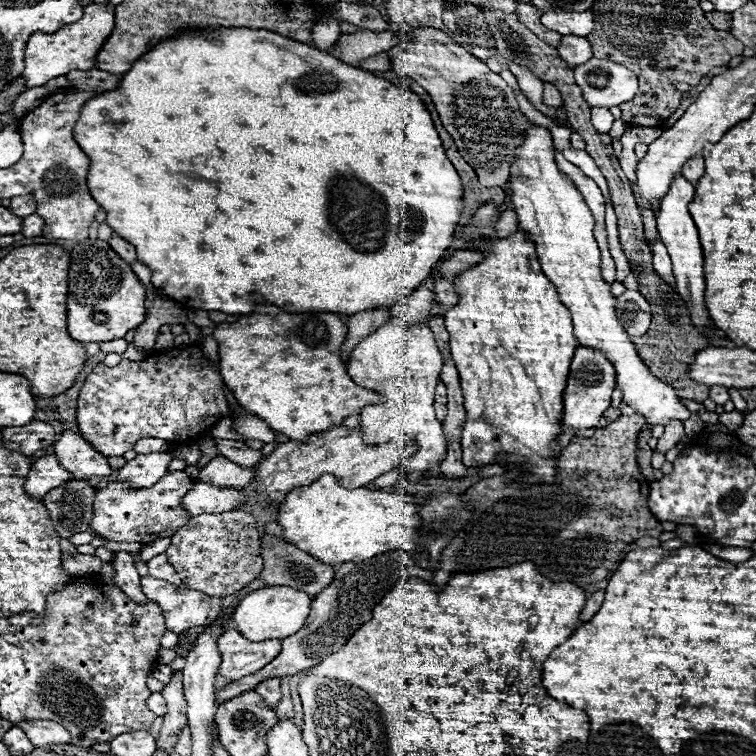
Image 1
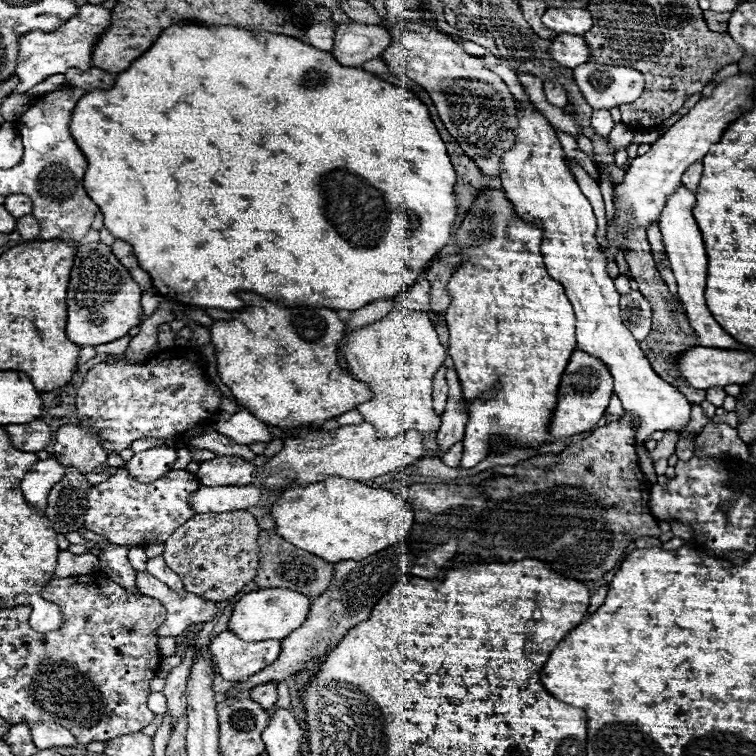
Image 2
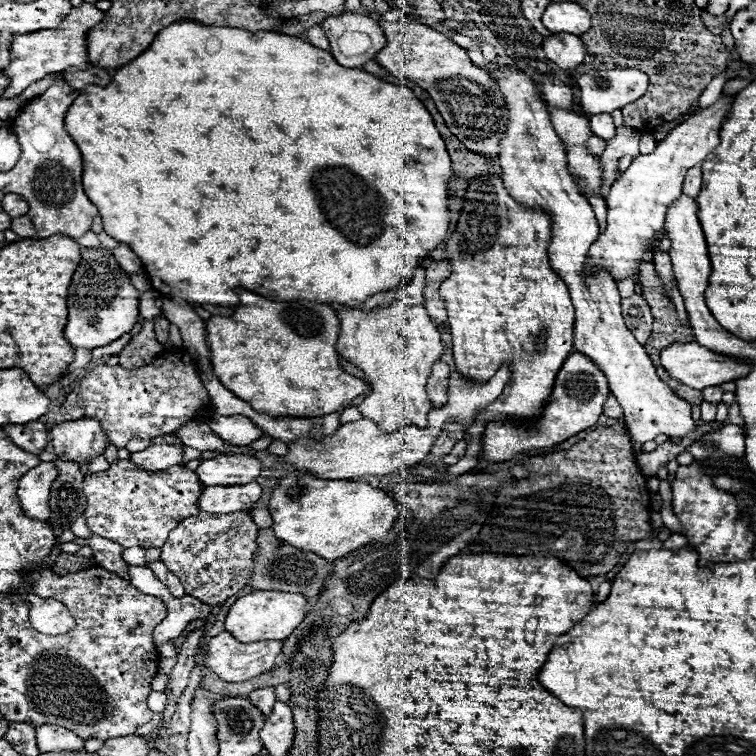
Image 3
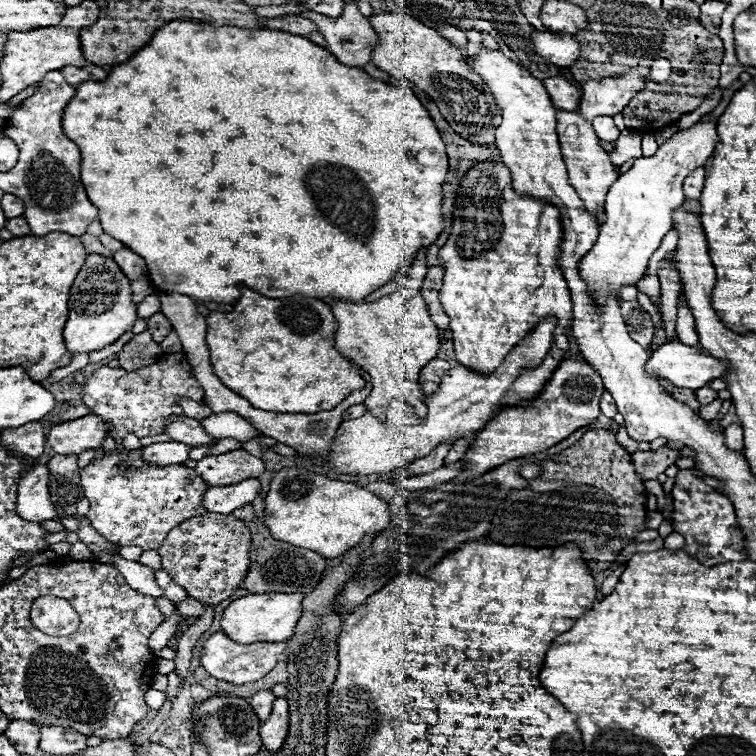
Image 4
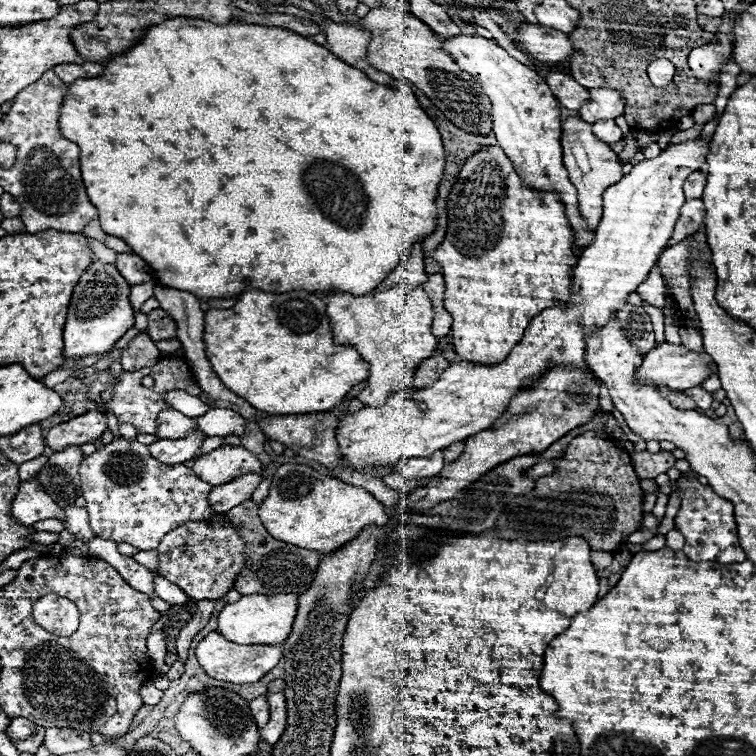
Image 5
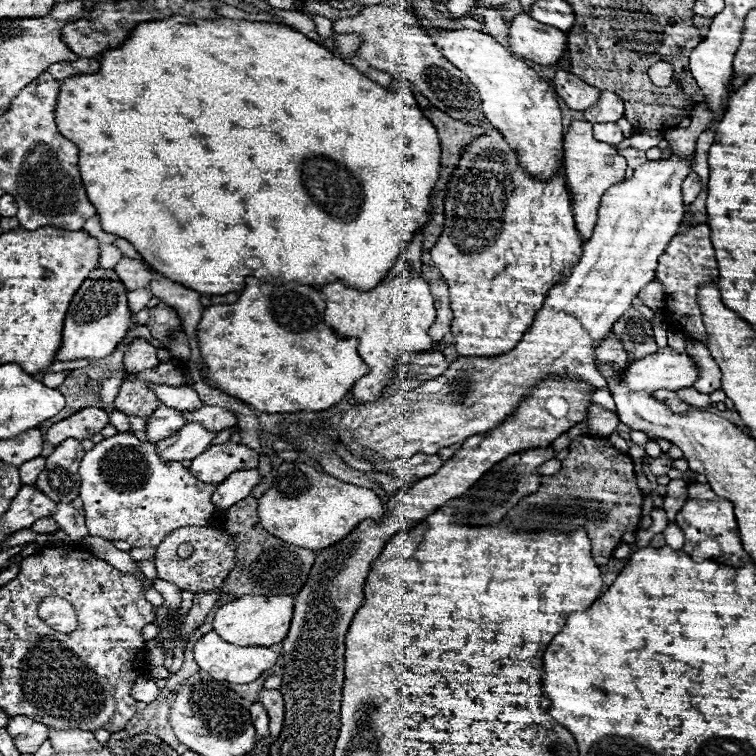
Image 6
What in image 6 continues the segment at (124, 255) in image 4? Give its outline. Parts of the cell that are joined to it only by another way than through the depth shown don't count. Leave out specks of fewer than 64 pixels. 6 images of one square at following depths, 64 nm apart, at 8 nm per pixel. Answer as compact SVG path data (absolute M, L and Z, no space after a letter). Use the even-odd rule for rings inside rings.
M122 256L122 260L116 264L114 270L120 276L120 280L126 284L128 290L146 288L152 278L152 272L148 270L148 266L144 262L134 260L134 258L126 258L126 256Z

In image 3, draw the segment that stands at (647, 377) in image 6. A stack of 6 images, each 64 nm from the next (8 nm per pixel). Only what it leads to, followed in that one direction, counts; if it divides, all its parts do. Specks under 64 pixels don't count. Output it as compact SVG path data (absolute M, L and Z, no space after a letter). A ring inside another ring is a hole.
M696 342L672 344L670 348L662 350L660 362L672 378L676 378L682 384L696 388L696 390L702 390L708 386L720 386L724 382L734 382L734 380L746 376L746 372L750 372L750 364L746 364L744 360L730 360L730 356L718 356L716 352L710 352L708 348L702 348Z

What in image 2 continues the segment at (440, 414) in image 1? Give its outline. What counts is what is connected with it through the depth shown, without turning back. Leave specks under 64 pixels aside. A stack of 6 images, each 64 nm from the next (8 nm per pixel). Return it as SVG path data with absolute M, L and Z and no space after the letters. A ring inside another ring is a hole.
M444 366L436 372L434 376L434 410L436 414L442 414L444 412L444 406L446 406L446 398L448 398L448 384L446 384L446 378L444 378Z

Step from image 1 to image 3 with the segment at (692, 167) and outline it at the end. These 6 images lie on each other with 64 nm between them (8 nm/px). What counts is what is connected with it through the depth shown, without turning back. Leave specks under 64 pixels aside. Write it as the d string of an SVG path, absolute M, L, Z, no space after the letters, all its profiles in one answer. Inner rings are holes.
M690 168L690 172L686 172L684 178L684 194L696 198L702 186L702 170L700 168Z

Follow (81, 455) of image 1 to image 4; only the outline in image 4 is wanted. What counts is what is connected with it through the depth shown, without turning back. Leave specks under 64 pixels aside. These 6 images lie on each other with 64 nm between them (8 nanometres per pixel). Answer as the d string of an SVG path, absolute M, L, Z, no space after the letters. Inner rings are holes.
M82 416L78 420L70 420L58 424L50 430L48 442L56 454L76 454L80 456L86 450L102 448L106 438L106 426L98 416Z

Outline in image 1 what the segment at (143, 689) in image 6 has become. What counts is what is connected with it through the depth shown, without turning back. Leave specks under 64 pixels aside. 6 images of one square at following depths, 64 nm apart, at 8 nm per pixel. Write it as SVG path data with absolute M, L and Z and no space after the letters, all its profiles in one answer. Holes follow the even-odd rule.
M152 692L148 698L148 708L156 714L156 716L164 716L166 714L166 700L162 698L160 692Z

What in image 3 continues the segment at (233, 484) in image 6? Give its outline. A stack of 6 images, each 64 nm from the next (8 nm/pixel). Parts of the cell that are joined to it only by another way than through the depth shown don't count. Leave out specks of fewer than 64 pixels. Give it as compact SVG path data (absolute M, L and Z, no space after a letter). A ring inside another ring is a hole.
M258 482L244 486L206 486L198 496L198 508L212 514L230 514L238 510L250 510L262 496Z

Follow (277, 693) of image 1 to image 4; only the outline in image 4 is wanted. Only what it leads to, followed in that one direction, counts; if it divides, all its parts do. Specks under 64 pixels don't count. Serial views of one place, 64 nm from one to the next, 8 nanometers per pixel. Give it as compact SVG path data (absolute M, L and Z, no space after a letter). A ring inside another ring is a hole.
M260 690L260 692L256 692L254 696L250 696L250 704L252 704L254 712L260 716L262 722L268 720L268 716L270 716L270 712L272 712L274 700L276 700L276 696L274 696L270 690Z

